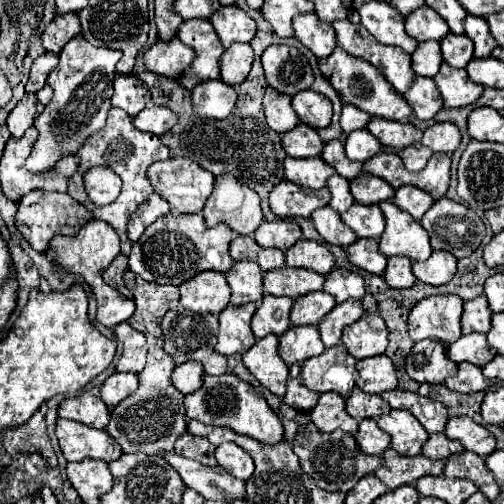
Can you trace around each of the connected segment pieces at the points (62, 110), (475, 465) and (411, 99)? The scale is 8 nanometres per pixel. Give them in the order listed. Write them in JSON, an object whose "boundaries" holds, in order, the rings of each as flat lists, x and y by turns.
{"boundaries":[[[82,35,66,43,60,53,58,67,48,77,48,85,52,87,54,97,34,121,34,127,38,129,38,139,32,145,30,157,26,159,28,171,44,173,52,169,64,155,76,155,76,151,84,145,84,139,104,127,106,115,110,111,110,99,114,93,114,71,120,57,120,51,94,47]],[[462,451,456,455,450,455,446,459,446,467,444,467,444,475,446,477,458,477,458,479,470,479,476,483,476,487,490,499,494,501,500,487,494,481,490,469,486,467,484,459,472,451]],[[416,77,416,81,404,93,404,99,418,119,432,119,442,109,440,91,434,79,428,77]]]}

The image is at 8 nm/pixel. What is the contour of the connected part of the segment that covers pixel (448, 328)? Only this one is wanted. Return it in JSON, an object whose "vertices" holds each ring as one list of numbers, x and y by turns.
{"vertices":[[430,295,416,303,410,311,408,331,414,341,440,339,442,343,454,343,460,339,462,299,456,295]]}

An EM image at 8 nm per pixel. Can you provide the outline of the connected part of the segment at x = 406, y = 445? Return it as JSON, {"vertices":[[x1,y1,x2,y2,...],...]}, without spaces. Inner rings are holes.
{"vertices":[[392,409,388,415,378,417,376,423,392,437,392,447,400,455,414,457,428,441,428,433,424,431,424,427,420,427,420,423,416,423,416,419,412,419,412,413,408,411]]}

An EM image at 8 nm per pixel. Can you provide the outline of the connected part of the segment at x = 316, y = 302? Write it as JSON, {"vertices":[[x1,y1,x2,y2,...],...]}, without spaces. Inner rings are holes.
{"vertices":[[312,291,300,299,294,301,290,319,292,325,318,325,320,319,334,309,336,301,326,291]]}

